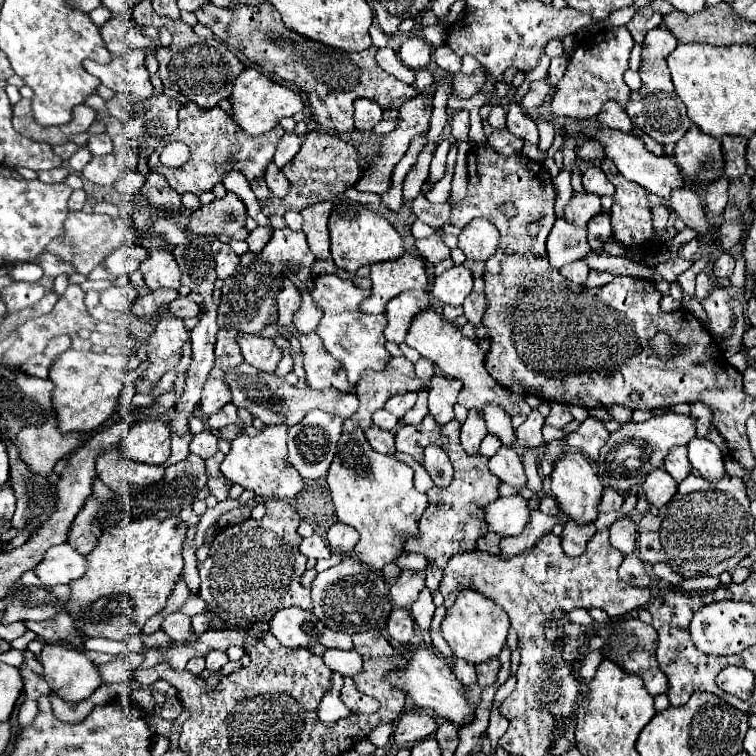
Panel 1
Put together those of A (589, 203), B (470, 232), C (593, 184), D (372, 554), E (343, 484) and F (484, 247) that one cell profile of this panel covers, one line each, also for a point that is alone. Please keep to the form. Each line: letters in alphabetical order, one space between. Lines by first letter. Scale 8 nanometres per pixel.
A
B F
C
D E

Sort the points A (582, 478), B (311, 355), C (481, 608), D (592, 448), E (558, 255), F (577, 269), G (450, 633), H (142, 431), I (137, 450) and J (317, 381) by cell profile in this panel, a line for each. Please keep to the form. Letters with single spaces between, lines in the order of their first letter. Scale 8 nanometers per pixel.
A
B J
C G
D
E
F
H I

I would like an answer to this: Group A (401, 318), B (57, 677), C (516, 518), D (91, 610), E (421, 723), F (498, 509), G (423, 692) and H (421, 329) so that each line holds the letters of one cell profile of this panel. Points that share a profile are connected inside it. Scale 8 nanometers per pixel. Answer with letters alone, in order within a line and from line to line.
A
B
C F
D
E
G
H

